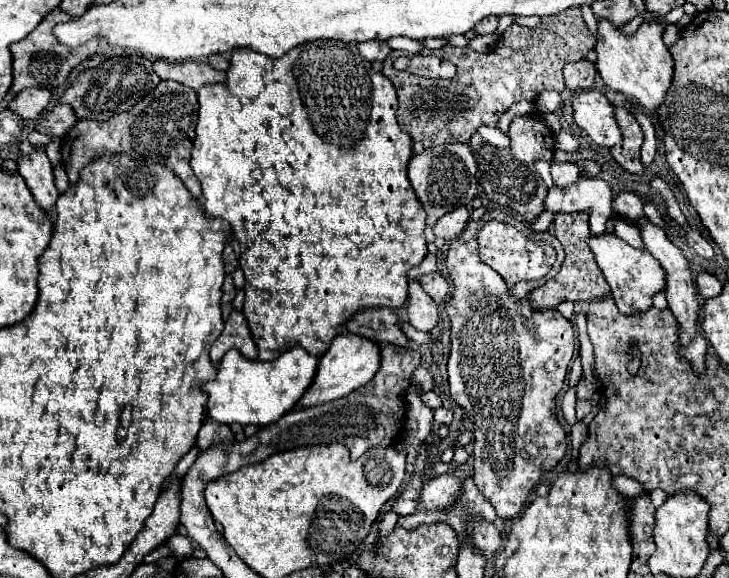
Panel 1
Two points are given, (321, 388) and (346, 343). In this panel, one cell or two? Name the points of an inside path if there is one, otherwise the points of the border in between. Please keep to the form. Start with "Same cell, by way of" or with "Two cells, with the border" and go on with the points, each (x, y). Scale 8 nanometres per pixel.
Same cell, by way of (321, 387), (335, 381)

